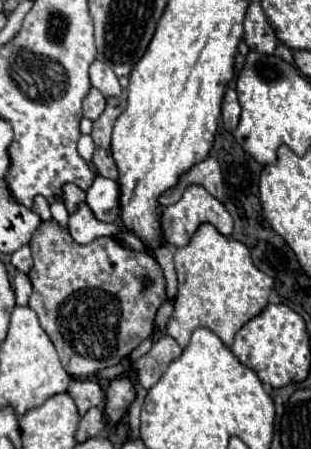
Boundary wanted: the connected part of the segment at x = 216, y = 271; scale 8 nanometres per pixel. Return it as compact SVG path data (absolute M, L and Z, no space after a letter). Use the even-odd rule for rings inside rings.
M203 223L197 229L189 245L175 249L175 269L179 291L165 333L173 337L181 349L189 345L191 333L197 327L211 329L223 345L229 347L237 331L267 307L267 297L273 287L273 279L253 265L249 249L243 243L221 235L209 223Z

